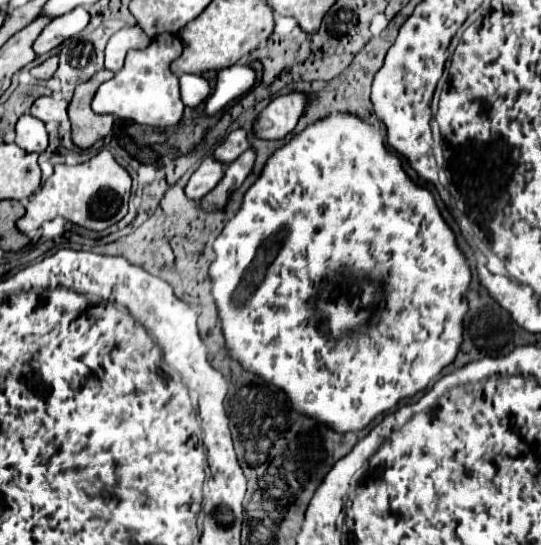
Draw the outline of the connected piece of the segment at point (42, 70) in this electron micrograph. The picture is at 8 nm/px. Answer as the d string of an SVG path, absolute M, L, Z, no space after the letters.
M49 56L45 62L31 68L31 76L37 80L49 80L55 74L57 66L59 66L59 56Z

